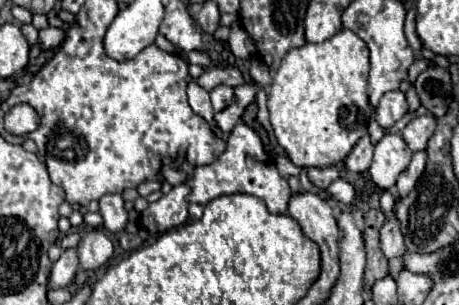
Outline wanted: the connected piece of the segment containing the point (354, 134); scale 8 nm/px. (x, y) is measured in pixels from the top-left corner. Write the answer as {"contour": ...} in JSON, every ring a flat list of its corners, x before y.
{"contour":[[340,30,332,38,320,44,304,44,290,50,282,66,278,68,270,90,268,90,268,110,270,124,276,142,284,148,286,156,300,168,328,168,342,162,354,144,366,134,368,122,372,118,372,108,368,104,366,84,368,84,368,46,366,42,350,30]]}

